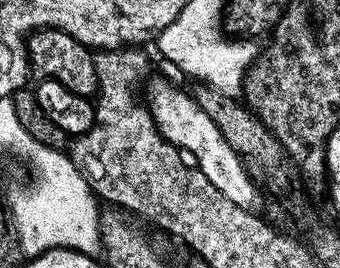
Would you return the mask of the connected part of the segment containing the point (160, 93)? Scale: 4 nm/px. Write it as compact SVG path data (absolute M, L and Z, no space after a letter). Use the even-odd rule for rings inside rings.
M151 80L147 81L149 84L146 103L156 123L156 129L163 134L164 139L169 140L175 148L179 148L181 153L194 154L200 172L206 174L210 182L214 182L222 198L230 198L234 206L242 206L249 210L255 209L258 185L244 169L244 162L240 155L232 149L230 142L226 142L226 138L222 138L218 126L210 122L206 112L196 104L195 99L189 93L187 96L182 89L175 88L174 85L167 84L164 80Z

